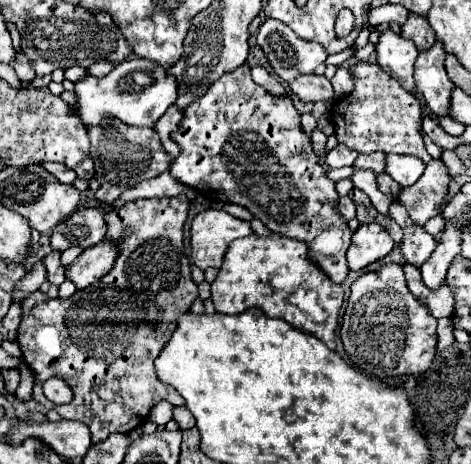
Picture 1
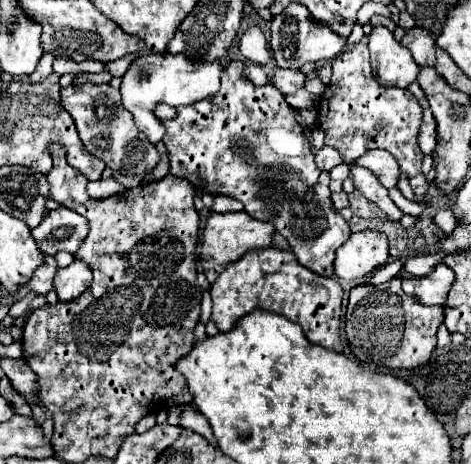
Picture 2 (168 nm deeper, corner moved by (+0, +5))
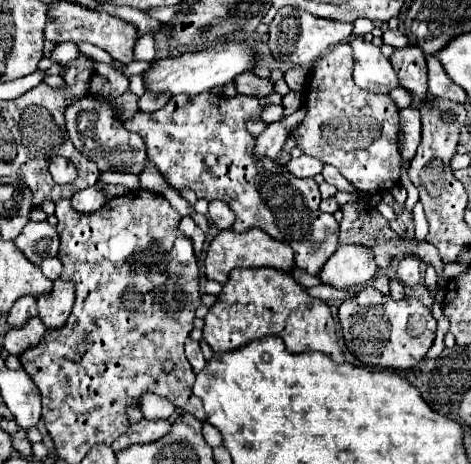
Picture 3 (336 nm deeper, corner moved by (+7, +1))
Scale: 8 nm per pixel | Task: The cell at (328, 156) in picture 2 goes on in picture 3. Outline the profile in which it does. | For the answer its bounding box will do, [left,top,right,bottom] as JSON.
[285,155,323,177]

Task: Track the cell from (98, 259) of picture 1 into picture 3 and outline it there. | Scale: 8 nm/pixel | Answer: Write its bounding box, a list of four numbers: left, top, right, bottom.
[37,279,75,329]

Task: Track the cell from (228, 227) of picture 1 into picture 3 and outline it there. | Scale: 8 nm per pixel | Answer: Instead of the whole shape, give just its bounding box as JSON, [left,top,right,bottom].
[205,231,295,285]

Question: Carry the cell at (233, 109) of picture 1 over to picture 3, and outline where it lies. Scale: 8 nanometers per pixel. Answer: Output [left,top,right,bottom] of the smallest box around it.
[124,91,339,275]

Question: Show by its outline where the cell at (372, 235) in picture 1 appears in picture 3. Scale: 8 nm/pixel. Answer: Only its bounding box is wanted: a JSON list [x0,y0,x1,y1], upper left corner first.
[319,247,377,289]

